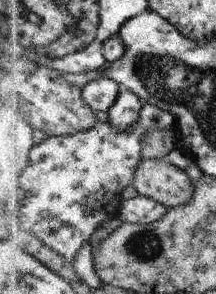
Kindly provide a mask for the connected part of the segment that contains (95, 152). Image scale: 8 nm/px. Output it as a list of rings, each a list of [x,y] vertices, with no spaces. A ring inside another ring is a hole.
[[[145,100],[142,117],[131,128],[121,130],[111,122],[99,121],[95,128],[69,136],[39,138],[31,153],[29,168],[21,177],[21,219],[23,233],[36,234],[47,246],[61,253],[69,262],[75,263],[81,249],[91,244],[97,231],[111,221],[111,205],[113,218],[120,218],[122,211],[123,191],[133,185],[137,171],[144,161],[145,139],[157,129],[176,129],[177,119],[174,114],[155,106]]]

